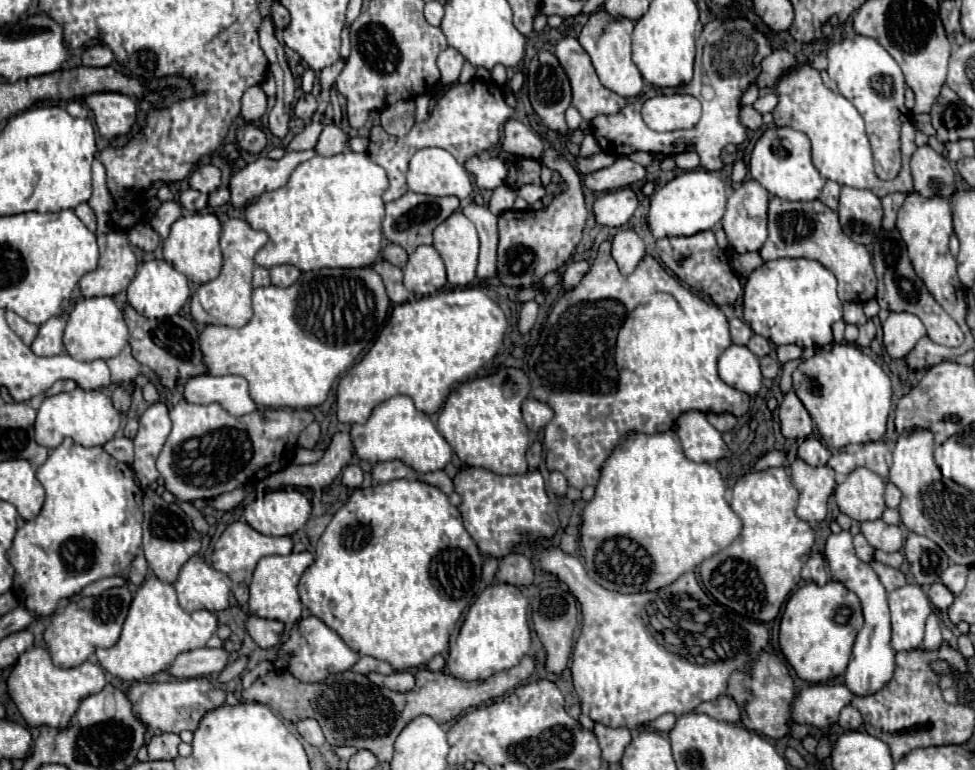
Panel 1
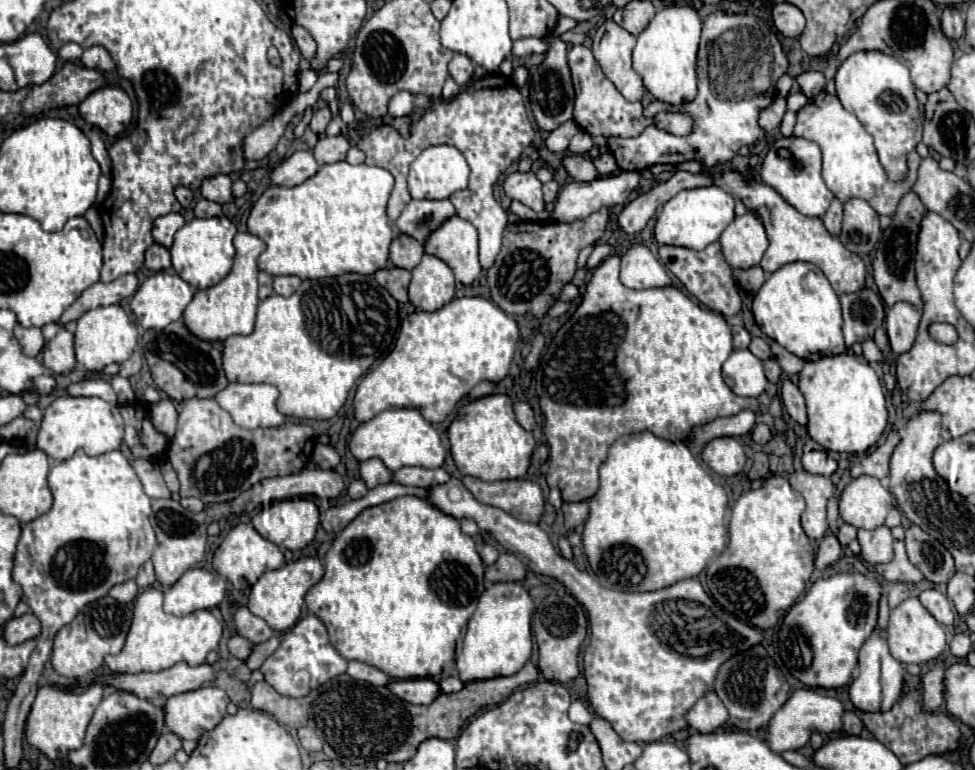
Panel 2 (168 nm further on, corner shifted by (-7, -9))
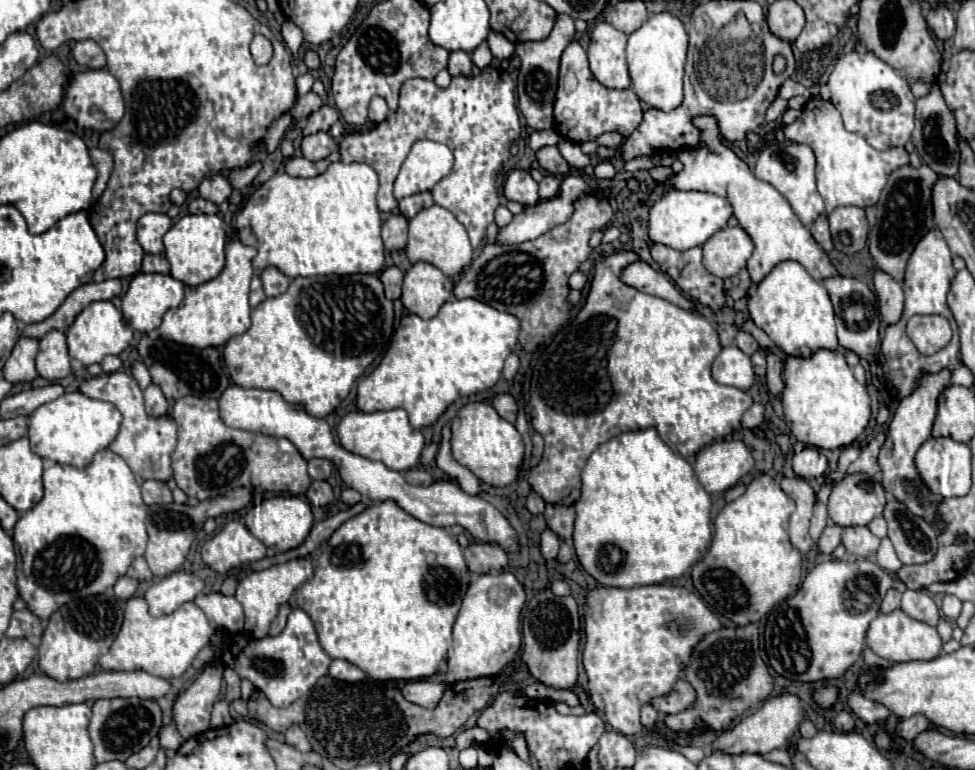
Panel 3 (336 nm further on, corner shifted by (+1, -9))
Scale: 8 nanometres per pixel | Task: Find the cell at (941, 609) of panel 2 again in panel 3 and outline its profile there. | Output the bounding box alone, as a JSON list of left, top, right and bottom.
[902,590,940,626]

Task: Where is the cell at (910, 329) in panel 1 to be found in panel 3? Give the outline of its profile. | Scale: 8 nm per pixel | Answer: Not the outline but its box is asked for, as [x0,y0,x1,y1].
[874,270,904,324]

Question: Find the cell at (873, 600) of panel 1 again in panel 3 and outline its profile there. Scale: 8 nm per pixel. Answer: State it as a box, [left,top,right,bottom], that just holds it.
[848,690,890,724]

